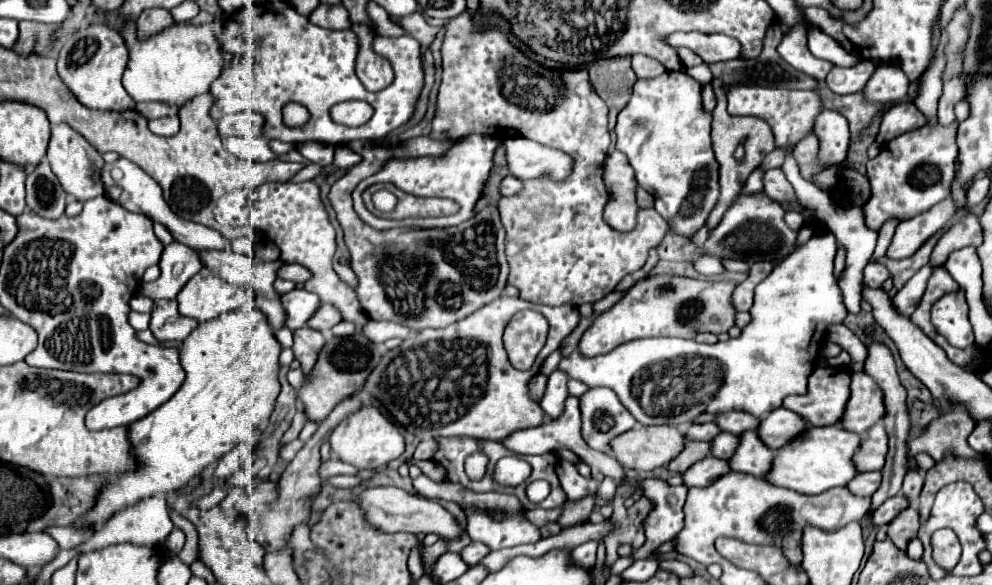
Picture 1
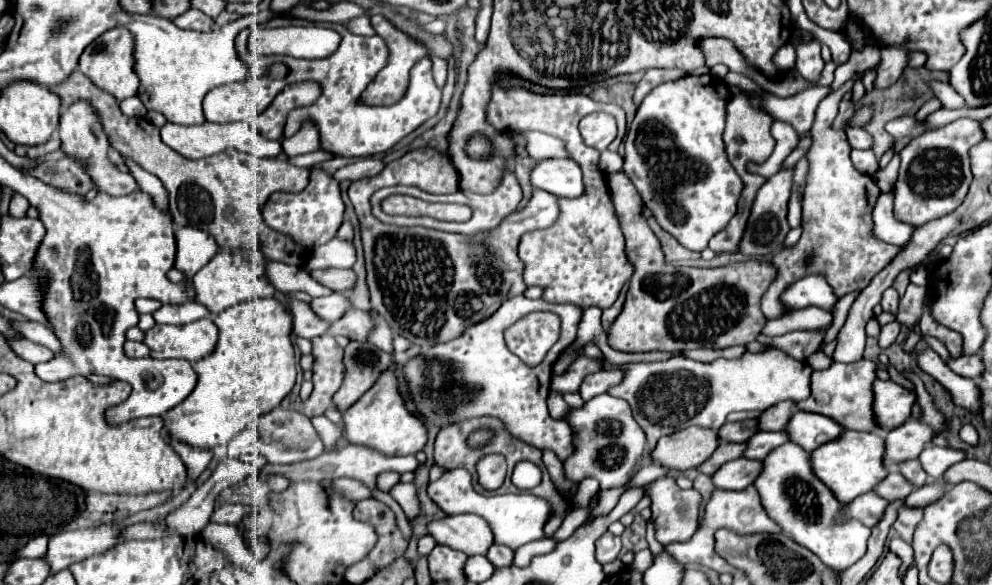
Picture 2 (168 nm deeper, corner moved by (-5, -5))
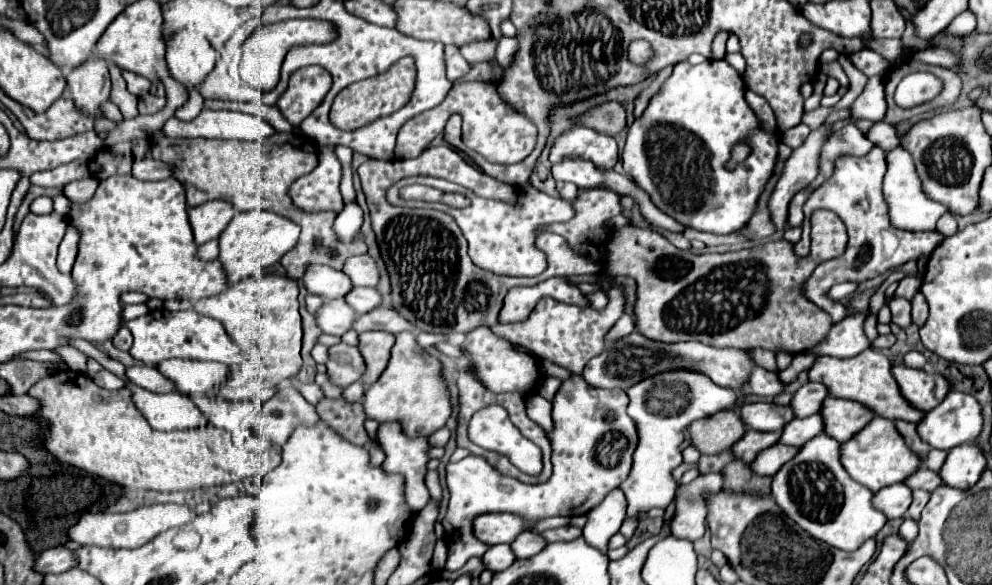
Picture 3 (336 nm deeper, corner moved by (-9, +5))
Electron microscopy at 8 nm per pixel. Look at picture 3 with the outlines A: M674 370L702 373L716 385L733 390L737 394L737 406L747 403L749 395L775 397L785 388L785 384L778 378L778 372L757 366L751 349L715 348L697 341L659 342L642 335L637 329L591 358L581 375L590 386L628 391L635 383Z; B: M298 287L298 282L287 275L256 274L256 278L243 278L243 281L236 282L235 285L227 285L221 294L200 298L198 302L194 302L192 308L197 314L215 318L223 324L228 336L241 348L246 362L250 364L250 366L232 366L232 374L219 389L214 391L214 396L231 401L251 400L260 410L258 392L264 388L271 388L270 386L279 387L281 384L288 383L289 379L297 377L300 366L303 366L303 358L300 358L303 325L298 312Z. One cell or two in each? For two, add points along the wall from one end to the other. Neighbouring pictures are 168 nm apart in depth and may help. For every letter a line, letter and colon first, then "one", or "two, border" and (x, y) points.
A: two, border (757, 366), (752, 371), (743, 389), (748, 395)
B: one

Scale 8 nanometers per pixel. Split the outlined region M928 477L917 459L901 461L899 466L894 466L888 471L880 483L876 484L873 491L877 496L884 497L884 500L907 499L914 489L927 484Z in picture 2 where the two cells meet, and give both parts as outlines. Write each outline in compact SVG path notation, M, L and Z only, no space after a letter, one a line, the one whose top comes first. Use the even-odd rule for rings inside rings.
M917 459L901 461L898 469L914 489L924 486L929 481L926 472Z
M894 466L889 469L888 475L880 483L876 484L873 491L877 496L884 497L884 500L888 500L889 503L897 499L902 502L914 491L914 487L902 476L898 466Z

